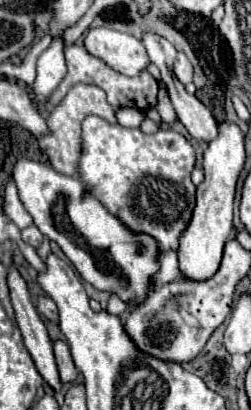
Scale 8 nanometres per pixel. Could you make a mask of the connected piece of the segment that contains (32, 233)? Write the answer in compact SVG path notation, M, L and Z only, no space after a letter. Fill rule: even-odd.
M30 225L30 227L26 227L24 231L22 231L22 241L24 243L28 243L28 245L32 245L34 249L38 249L40 245L42 245L42 233L38 231L38 227L36 225Z

